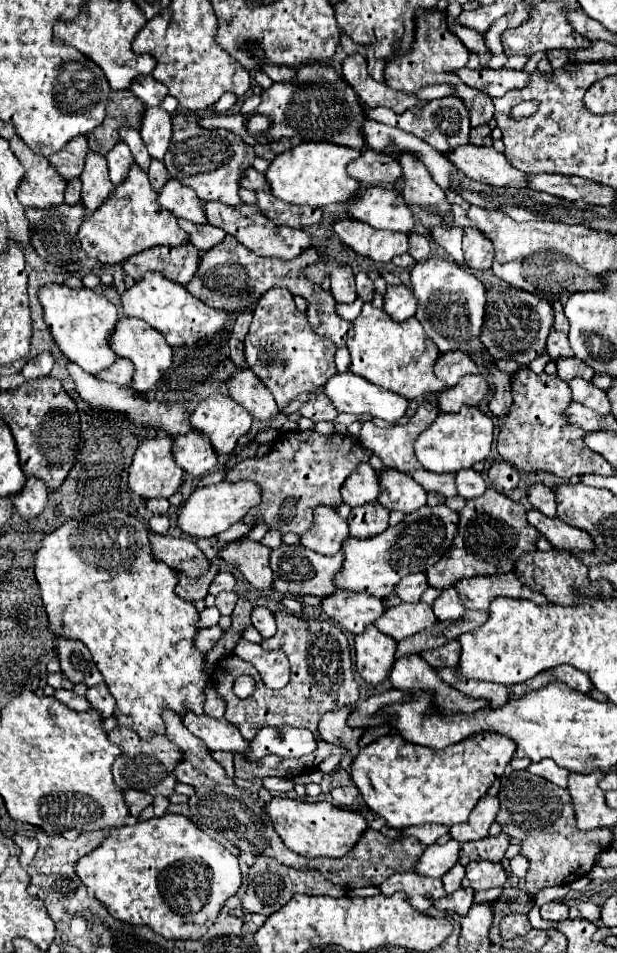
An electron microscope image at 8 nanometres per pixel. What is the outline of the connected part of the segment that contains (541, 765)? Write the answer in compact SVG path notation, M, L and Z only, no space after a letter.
M542 759L538 763L532 763L528 767L528 771L532 775L540 775L540 777L548 779L550 783L554 783L558 787L568 787L568 781L566 781L568 779L568 771L566 769L560 769L552 759Z

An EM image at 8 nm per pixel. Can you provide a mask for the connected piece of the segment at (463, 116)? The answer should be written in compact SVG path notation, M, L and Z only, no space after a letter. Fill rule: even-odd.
M442 97L442 99L434 99L430 101L426 107L418 107L418 109L410 109L402 115L396 115L392 109L386 107L376 107L376 109L368 109L362 103L362 111L368 119L392 125L392 127L400 127L408 133L414 133L416 137L424 139L426 143L430 143L434 149L438 149L440 153L452 151L454 147L466 145L468 141L468 133L470 133L470 119L468 119L468 109L464 107L464 103L458 97Z

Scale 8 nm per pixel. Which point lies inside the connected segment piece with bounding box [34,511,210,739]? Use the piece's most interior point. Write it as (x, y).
(141, 634)

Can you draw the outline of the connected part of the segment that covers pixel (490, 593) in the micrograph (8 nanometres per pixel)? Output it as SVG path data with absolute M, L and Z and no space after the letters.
M502 573L492 577L470 577L470 579L458 581L454 587L462 597L462 603L466 605L466 609L488 611L490 603L498 597L530 599L536 605L550 605L542 593L536 593L524 587L514 573Z

